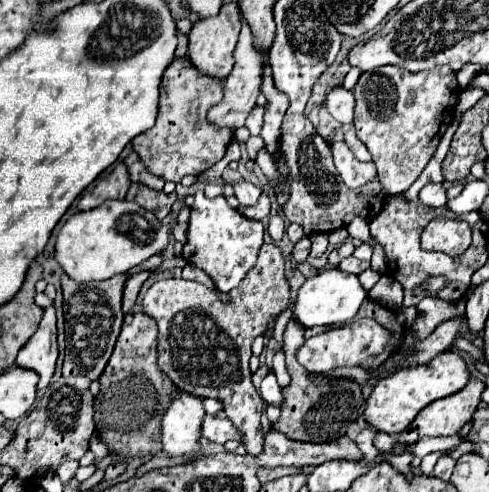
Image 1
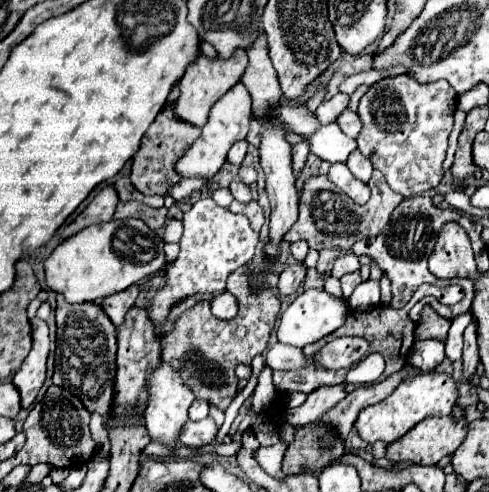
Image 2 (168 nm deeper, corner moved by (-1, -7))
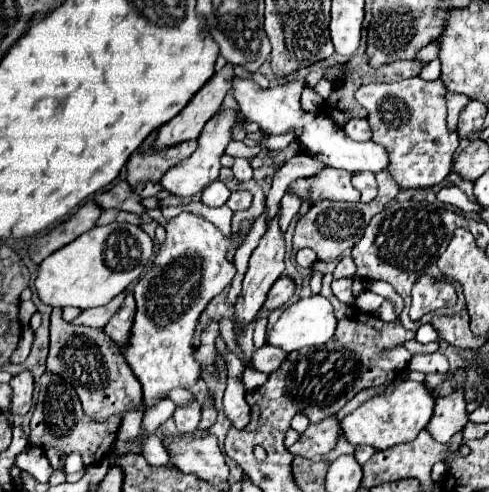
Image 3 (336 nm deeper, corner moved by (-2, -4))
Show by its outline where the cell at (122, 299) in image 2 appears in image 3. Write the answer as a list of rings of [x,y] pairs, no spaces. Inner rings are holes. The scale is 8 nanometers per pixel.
[[[120,293],[120,297],[114,297],[104,307],[96,307],[96,309],[82,311],[80,317],[76,317],[72,323],[84,323],[84,325],[92,325],[92,327],[104,327],[114,317],[116,309],[120,309],[122,301],[124,301],[124,293]]]

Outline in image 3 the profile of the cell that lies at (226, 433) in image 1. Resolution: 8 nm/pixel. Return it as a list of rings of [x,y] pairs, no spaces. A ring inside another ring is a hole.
[[[192,403],[188,407],[176,409],[174,421],[176,421],[176,429],[180,435],[192,435],[200,425],[200,405]]]

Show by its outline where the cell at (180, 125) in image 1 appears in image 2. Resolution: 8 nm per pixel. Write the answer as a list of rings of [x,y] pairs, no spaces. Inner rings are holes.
[[[173,108],[163,110],[155,122],[149,126],[149,130],[145,132],[141,146],[137,150],[137,154],[133,156],[133,168],[131,168],[131,184],[141,192],[141,194],[161,194],[165,196],[167,190],[179,182],[179,174],[175,172],[175,160],[179,160],[179,156],[183,156],[183,152],[187,152],[187,148],[191,148],[191,144],[199,138],[199,132],[195,126],[187,124],[187,122],[179,122],[173,114]]]

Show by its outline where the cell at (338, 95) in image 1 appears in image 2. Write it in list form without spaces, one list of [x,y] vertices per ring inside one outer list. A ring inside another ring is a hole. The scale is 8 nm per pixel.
[[[345,110],[341,116],[339,116],[339,126],[341,130],[349,136],[349,138],[357,138],[359,132],[361,132],[361,118],[357,116],[357,112],[353,110]]]

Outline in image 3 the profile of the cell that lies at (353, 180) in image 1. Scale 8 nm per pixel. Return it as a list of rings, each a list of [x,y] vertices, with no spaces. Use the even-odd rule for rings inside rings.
[[[324,167],[316,177],[308,179],[296,179],[290,185],[290,191],[298,193],[302,199],[310,199],[310,203],[316,203],[324,197],[332,201],[360,201],[360,193],[350,183],[352,173],[344,169]]]

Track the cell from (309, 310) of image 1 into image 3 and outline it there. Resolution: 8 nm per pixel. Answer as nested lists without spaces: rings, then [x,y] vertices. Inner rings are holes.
[[[312,295],[312,297],[304,297],[298,299],[296,303],[288,305],[280,319],[274,323],[272,331],[268,333],[268,343],[270,345],[278,345],[282,347],[286,353],[302,349],[302,347],[314,347],[314,345],[324,345],[336,329],[336,317],[334,317],[334,309],[330,305],[330,301],[322,295]]]

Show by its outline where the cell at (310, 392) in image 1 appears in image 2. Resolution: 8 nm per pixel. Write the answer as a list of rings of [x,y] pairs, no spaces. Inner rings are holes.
[[[315,422],[297,428],[293,444],[283,458],[283,472],[287,476],[311,472],[319,476],[329,464],[345,454],[345,446],[339,436],[331,436],[327,428],[315,428]]]

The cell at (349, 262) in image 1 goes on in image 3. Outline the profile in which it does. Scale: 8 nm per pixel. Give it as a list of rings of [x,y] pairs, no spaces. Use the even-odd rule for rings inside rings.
[[[336,279],[332,281],[332,291],[334,295],[344,301],[346,305],[354,305],[354,295],[352,295],[352,279]]]

